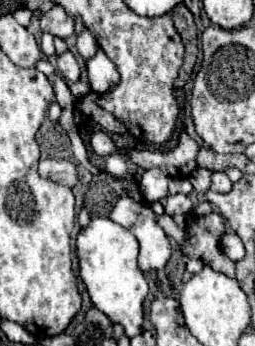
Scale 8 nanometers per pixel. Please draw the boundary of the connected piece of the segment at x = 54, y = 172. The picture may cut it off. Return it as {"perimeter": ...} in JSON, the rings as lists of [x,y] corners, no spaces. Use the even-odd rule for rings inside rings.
{"perimeter":[[[42,159],[40,165],[38,165],[38,173],[40,173],[42,179],[60,183],[68,189],[76,187],[76,183],[80,181],[76,165],[66,161],[66,159]]]}

